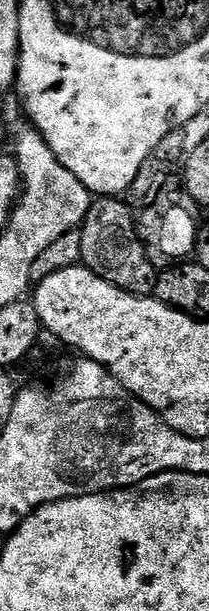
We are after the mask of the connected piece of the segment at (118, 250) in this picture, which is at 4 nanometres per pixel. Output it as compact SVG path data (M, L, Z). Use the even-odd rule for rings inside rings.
M120 199L93 200L79 230L82 235L81 262L102 279L114 283L128 293L155 294L158 269L152 266L152 261L148 258L149 246L140 240L140 230L136 227L133 210L122 202Z

